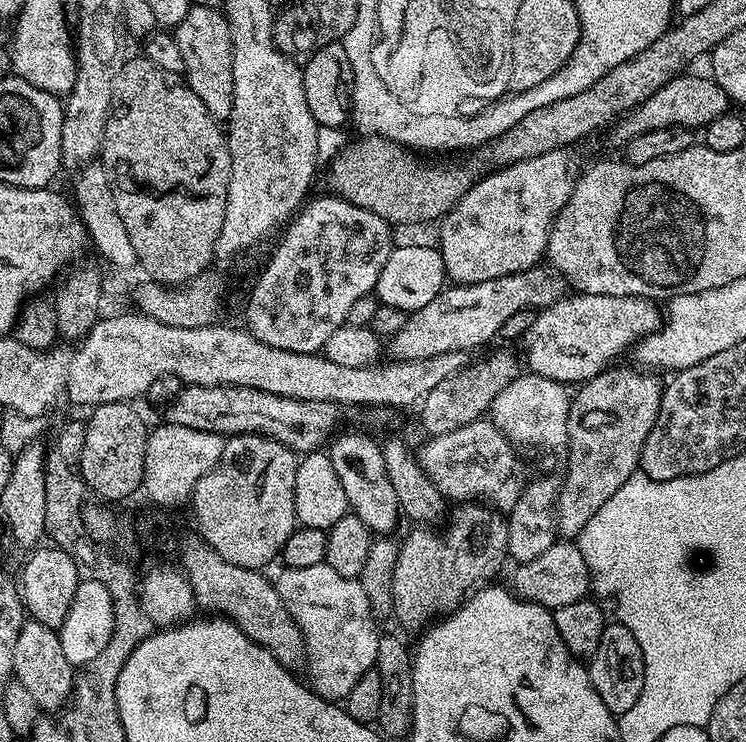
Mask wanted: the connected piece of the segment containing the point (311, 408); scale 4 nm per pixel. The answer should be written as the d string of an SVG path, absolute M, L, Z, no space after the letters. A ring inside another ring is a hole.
M190 384L181 387L180 395L165 408L168 409L165 410L163 419L167 423L190 426L190 430L206 430L225 438L265 436L277 440L297 454L323 449L337 431L338 406L333 401L282 398L278 394L266 394L262 390L246 386Z

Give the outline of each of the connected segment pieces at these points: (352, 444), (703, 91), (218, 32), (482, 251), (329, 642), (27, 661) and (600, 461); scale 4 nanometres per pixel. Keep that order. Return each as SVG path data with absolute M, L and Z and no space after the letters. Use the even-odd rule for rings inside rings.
M342 432L331 441L330 455L334 470L338 470L338 479L342 481L342 490L346 490L351 515L362 518L374 534L395 533L401 511L394 486L386 472L386 458L381 445L364 432Z
M685 74L666 82L658 94L646 98L638 108L625 112L611 125L612 140L617 146L630 142L630 138L638 138L638 134L650 134L650 130L666 130L667 128L690 128L703 130L714 118L729 111L730 101L728 95L720 89L715 79L704 76Z
M193 3L186 18L176 25L174 35L178 42L178 54L184 63L182 76L188 88L202 98L202 106L210 110L214 119L227 121L234 106L234 58L228 17L220 8L207 8Z
M555 148L546 154L538 154L538 158L526 158L522 162L514 162L505 168L497 168L489 171L489 176L481 175L479 179L477 179L469 192L448 211L448 215L443 217L438 224L438 227L440 227L440 241L438 241L438 247L442 254L442 262L444 263L447 279L451 281L453 285L477 284L483 280L493 280L494 278L509 276L510 274L518 274L519 272L525 272L526 270L537 267L537 265L545 259L548 250L548 235L552 229L552 223L556 221L556 215L562 210L562 206L566 206L566 202L572 193L572 188L576 185L578 179L577 169L572 169L572 154L571 151Z
M315 564L301 568L285 567L283 571L280 577L275 577L274 583L304 639L307 683L322 699L342 702L346 694L350 694L350 689L358 683L358 678L373 671L376 666L381 633L376 632L378 620L372 615L370 601L366 599L366 593L362 590L359 579L342 578L342 574L338 574L338 570L334 570L329 564Z
M25 619L22 630L18 634L18 642L14 642L14 680L26 686L37 702L37 706L45 713L54 714L60 707L67 705L74 691L74 669L66 662L66 654L62 654L62 642L59 631L50 626L42 626L42 622Z
M611 367L598 373L592 380L581 383L575 389L568 406L568 469L562 475L560 493L556 495L556 530L561 537L576 538L580 531L618 494L618 490L633 476L640 467L642 446L646 442L646 434L654 426L656 411L660 408L662 380L659 375L649 374L644 370L631 372L628 368Z

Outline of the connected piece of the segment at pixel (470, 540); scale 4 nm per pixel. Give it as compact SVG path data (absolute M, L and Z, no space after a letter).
M460 502L453 508L456 509L453 512L451 509L443 525L444 532L436 532L440 530L433 530L428 526L416 526L400 544L400 553L394 562L392 616L404 628L423 629L437 614L456 611L477 588L491 585L495 581L492 579L499 574L500 567L506 562L509 563L508 522L505 513L497 512L495 508L480 502Z

